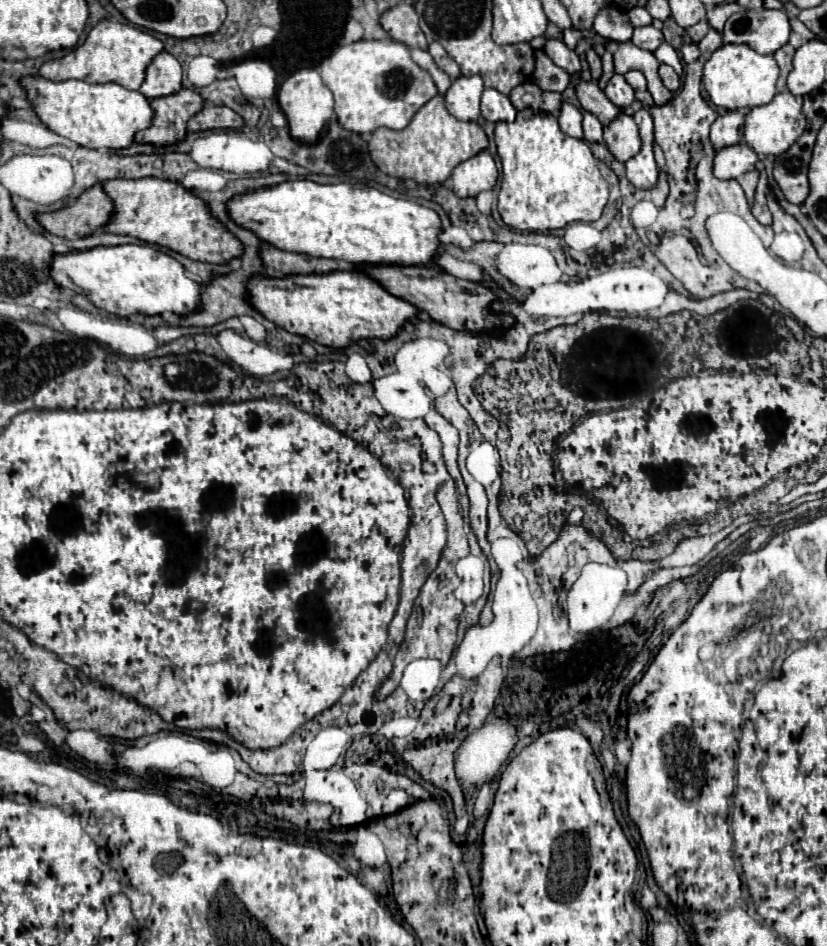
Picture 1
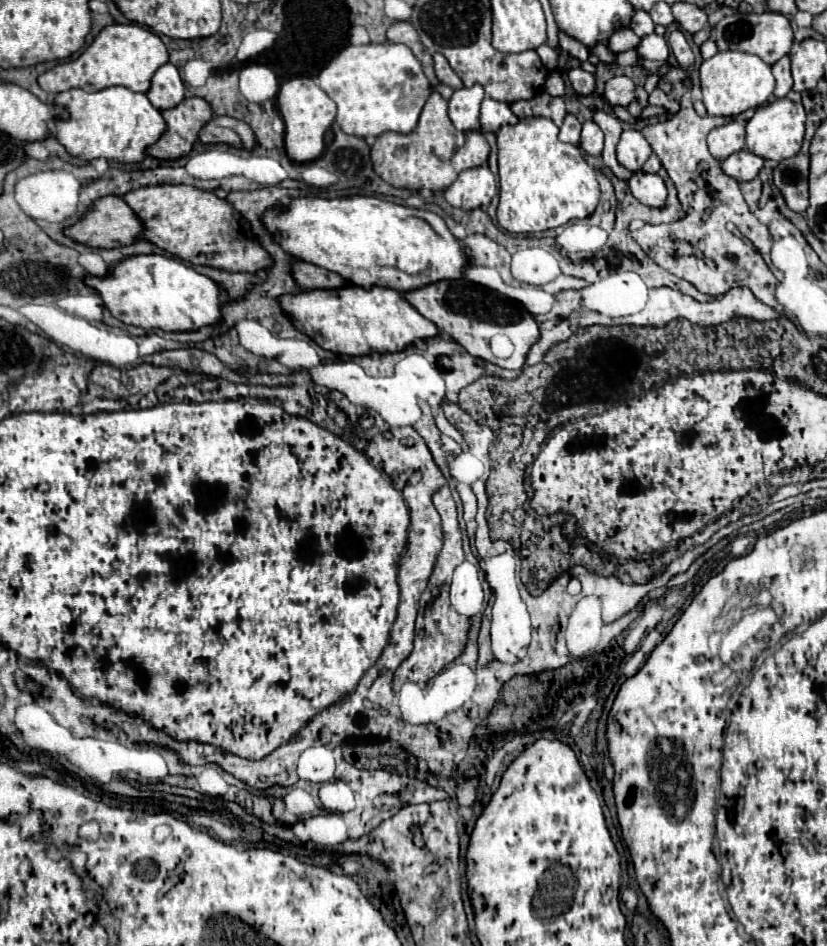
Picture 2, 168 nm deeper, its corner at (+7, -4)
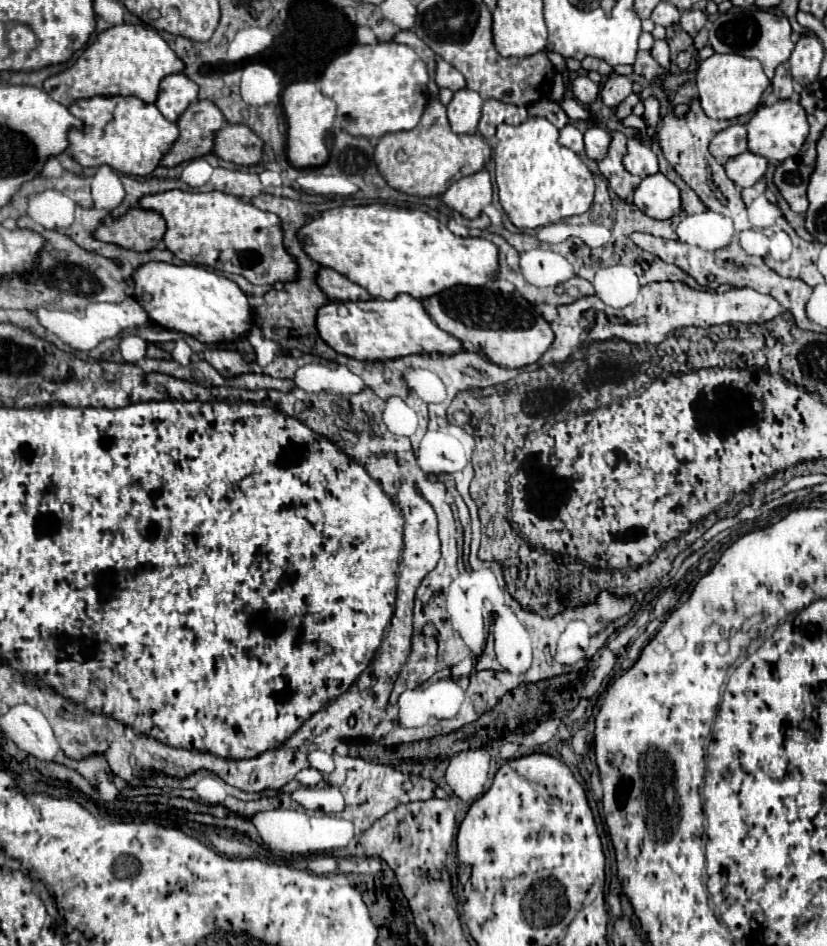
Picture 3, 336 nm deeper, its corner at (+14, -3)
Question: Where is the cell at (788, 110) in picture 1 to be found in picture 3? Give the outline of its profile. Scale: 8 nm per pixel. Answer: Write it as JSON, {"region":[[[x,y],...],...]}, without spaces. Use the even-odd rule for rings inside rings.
{"region":[[[792,99],[776,101],[774,105],[762,105],[746,127],[748,127],[748,149],[756,155],[762,155],[778,163],[782,163],[788,157],[794,157],[804,145],[810,131],[804,107]]]}

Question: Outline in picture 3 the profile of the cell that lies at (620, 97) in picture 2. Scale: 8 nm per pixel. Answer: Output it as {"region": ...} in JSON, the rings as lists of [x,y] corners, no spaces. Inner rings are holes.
{"region":[[[612,75],[612,77],[608,77],[606,85],[602,87],[600,97],[602,97],[604,105],[616,107],[616,105],[620,105],[630,93],[632,93],[632,79],[630,79],[630,77],[624,77],[624,75]]]}

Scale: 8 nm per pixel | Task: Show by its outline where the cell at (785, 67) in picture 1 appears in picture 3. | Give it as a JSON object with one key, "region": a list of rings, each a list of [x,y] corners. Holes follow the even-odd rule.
{"region":[[[786,63],[776,69],[776,75],[772,79],[772,91],[774,91],[774,95],[778,99],[788,99],[794,93],[794,89],[792,89],[792,75],[790,75],[790,69],[788,69]]]}

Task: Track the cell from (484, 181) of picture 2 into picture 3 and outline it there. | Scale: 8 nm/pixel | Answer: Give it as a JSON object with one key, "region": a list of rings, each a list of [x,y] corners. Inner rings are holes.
{"region":[[[478,171],[456,181],[444,195],[442,201],[458,211],[466,219],[476,219],[486,205],[492,203],[492,183],[488,171]]]}

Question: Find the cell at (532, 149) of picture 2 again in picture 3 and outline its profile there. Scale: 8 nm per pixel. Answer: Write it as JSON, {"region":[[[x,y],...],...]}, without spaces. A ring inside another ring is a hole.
{"region":[[[530,117],[526,123],[512,127],[506,123],[498,125],[496,131],[496,149],[494,149],[494,163],[496,163],[496,185],[500,193],[500,203],[508,213],[510,221],[518,229],[536,229],[550,223],[558,223],[572,215],[582,215],[590,209],[594,199],[594,175],[582,163],[582,159],[562,147],[558,143],[558,129],[544,117]]]}

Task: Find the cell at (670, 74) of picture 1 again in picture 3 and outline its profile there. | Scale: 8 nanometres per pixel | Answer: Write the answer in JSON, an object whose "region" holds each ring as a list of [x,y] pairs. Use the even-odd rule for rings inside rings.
{"region":[[[649,97],[644,101],[644,114],[647,126],[652,128],[657,127],[657,122],[660,118],[660,103],[655,97]]]}

